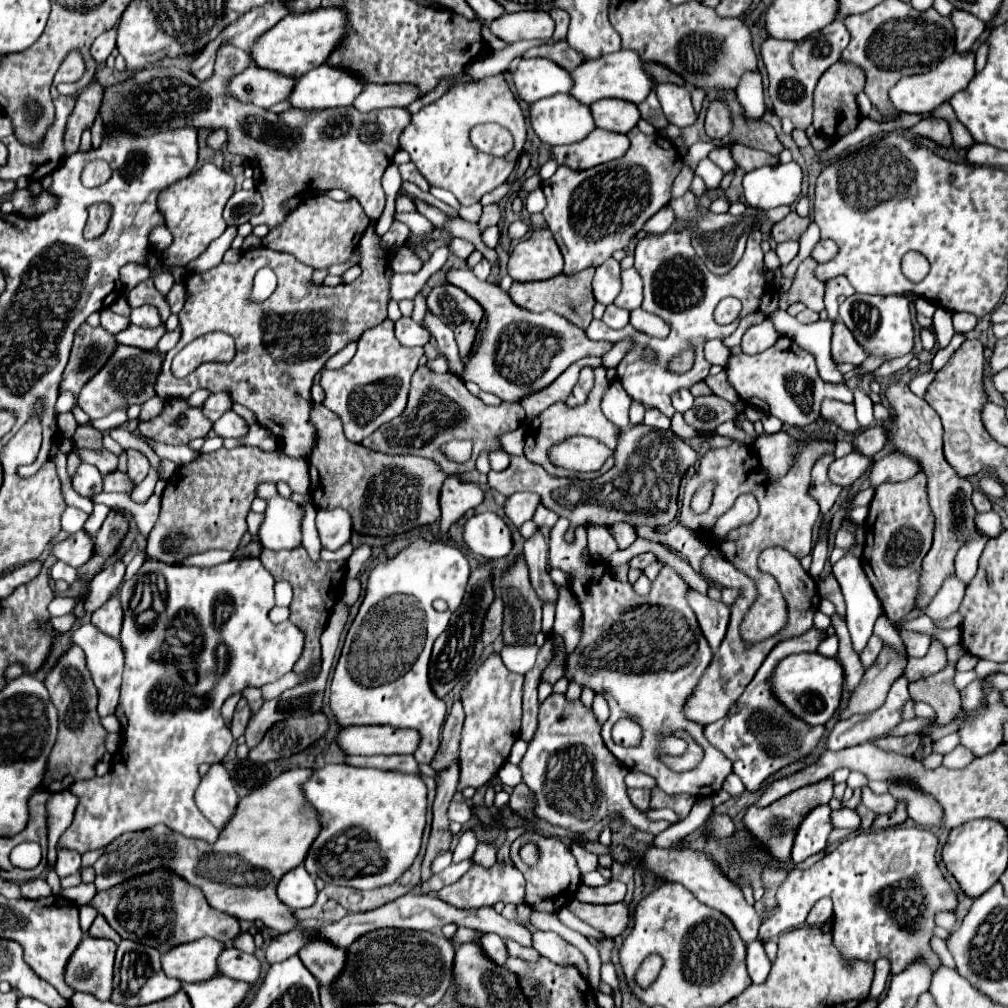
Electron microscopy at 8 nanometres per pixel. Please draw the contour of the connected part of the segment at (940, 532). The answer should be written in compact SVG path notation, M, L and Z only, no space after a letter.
M891 382L887 388L887 400L893 406L895 418L891 422L885 422L883 426L889 428L889 442L897 448L907 452L911 458L919 460L923 466L923 472L929 482L929 500L935 514L935 538L933 546L923 562L923 576L921 576L921 592L917 608L927 606L927 602L933 600L937 590L941 588L943 580L951 576L953 570L953 558L961 544L967 540L971 532L975 532L975 514L977 510L971 504L973 486L969 480L957 476L957 472L947 464L943 456L943 442L941 442L941 420L937 412L919 396L915 396L907 384L903 382Z

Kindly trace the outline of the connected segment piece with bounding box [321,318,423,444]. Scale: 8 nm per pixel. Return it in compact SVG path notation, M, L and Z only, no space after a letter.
M385 318L379 326L367 330L359 344L353 360L331 372L323 372L321 386L325 390L323 406L339 416L343 422L343 430L347 440L361 442L371 436L381 424L391 422L399 414L403 414L407 406L407 394L411 376L419 366L423 356L423 348L405 348L393 332L393 320Z

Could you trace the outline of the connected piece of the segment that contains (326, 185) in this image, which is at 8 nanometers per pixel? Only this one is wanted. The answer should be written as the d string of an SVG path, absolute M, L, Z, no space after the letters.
M223 44L218 50L215 74L205 82L199 82L197 78L193 78L187 72L187 68L149 64L147 68L133 72L127 80L115 82L105 88L103 102L99 108L103 128L123 128L123 132L131 132L137 136L145 136L145 132L167 132L181 126L189 126L189 128L195 126L197 130L205 128L209 132L223 128L227 132L227 152L235 156L245 156L251 162L251 168L255 170L255 176L257 176L257 182L255 182L257 192L263 196L263 202L265 202L262 212L249 221L253 227L265 224L269 228L277 228L279 222L283 222L283 218L289 212L285 202L293 196L299 196L315 188L347 190L359 200L359 204L363 206L363 210L371 220L379 220L386 204L381 178L391 163L393 154L399 148L399 134L409 124L411 114L405 108L383 108L369 114L361 114L351 106L329 108L329 110L295 110L293 108L281 114L273 114L265 108L239 102L237 98L227 94L225 82L233 74L243 72L243 68L247 66L251 66L249 54L243 50L237 50L231 44Z

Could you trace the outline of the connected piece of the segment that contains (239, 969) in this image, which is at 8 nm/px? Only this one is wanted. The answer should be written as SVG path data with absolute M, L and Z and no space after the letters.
M229 946L221 952L221 956L217 960L217 968L221 974L225 974L229 978L249 982L249 984L253 984L261 972L261 964L253 954L245 954L233 946Z

